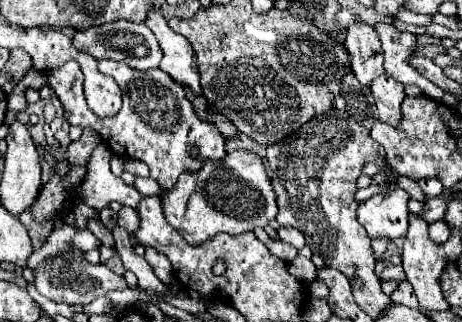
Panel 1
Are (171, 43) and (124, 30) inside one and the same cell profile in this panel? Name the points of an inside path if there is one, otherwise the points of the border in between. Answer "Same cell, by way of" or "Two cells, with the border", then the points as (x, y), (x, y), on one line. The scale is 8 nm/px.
Two cells, with the border (144, 22), (153, 31), (153, 34), (155, 34), (157, 42), (161, 47), (162, 60), (159, 64), (159, 67)

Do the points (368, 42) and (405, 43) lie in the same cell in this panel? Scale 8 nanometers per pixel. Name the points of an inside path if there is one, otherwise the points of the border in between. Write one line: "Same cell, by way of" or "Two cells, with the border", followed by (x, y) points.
Two cells, with the border (374, 26), (374, 29), (377, 31), (379, 40), (381, 41), (382, 49), (384, 52), (384, 71)

